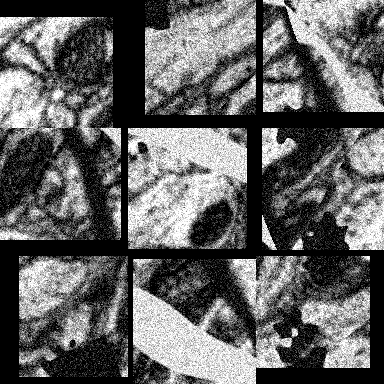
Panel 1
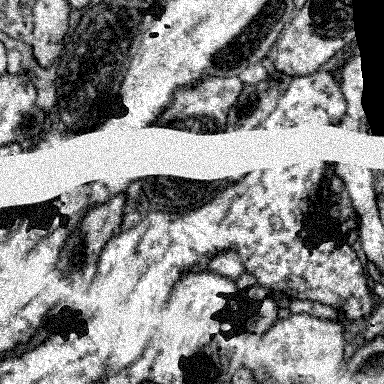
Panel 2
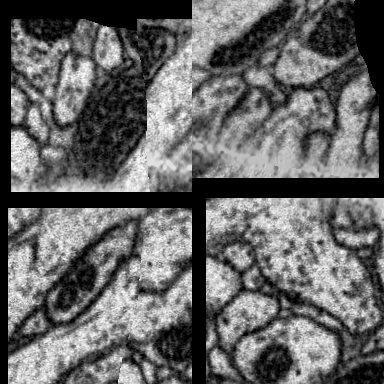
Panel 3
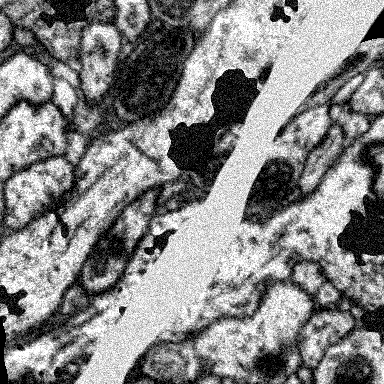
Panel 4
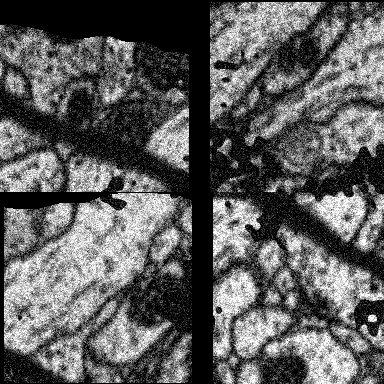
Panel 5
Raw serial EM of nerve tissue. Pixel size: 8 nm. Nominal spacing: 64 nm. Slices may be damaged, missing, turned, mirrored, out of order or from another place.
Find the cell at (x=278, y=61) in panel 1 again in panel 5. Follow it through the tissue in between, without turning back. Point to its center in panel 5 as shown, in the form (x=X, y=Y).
(x=272, y=255)

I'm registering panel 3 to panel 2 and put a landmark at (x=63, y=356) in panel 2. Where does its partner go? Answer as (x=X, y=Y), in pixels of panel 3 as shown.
(x=38, y=354)

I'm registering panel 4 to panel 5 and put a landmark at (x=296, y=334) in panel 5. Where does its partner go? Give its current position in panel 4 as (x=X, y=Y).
(x=353, y=334)

